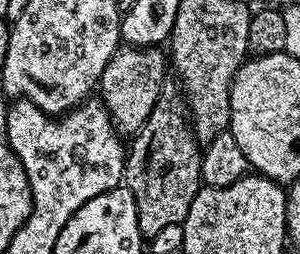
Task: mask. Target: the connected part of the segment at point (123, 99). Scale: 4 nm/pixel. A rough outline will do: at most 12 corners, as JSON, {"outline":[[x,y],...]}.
{"outline":[[121,45],[98,84],[112,126],[135,136],[166,82],[159,46]]}

